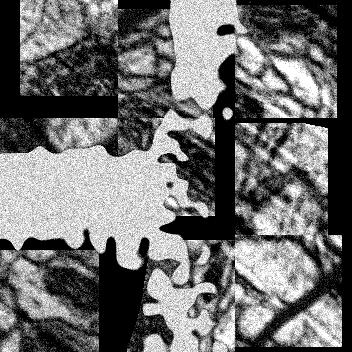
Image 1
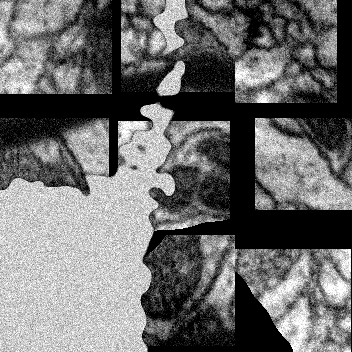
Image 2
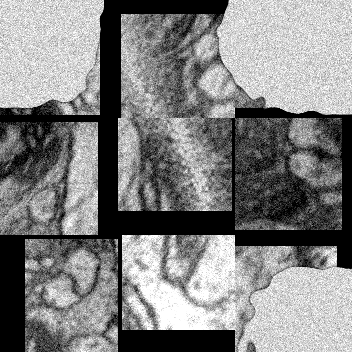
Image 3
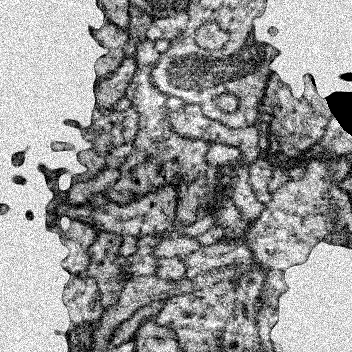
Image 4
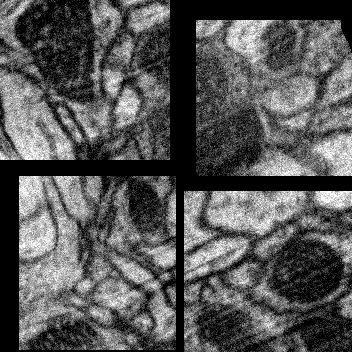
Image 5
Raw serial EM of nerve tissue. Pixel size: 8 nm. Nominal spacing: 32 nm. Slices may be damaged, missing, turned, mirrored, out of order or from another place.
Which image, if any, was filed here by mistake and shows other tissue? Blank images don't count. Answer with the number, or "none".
4

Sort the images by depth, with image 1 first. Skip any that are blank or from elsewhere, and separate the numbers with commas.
1, 5, 3, 2

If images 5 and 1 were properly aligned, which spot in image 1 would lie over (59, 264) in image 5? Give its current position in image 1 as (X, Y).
(325, 321)

